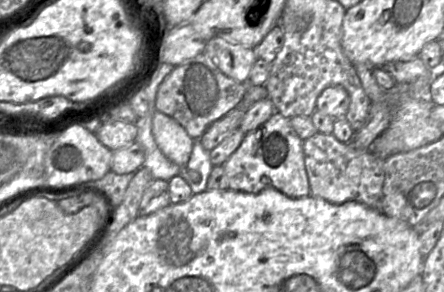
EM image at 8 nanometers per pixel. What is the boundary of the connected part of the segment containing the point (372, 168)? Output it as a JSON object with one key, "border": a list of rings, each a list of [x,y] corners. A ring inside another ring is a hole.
{"border":[[[316,133],[303,140],[303,152],[310,195],[334,204],[357,201],[381,211],[384,183],[383,159],[369,150],[358,149],[350,143],[340,142],[333,134],[322,133]]]}

